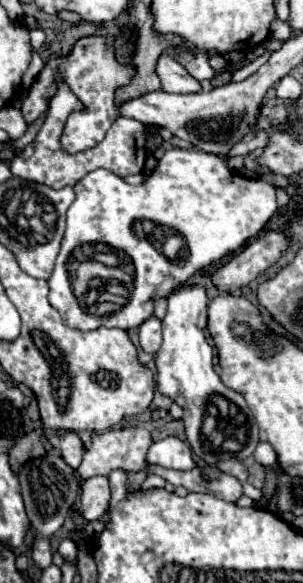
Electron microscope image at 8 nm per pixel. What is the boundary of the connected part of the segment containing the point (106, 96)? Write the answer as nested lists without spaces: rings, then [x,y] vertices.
[[[88,35],[80,37],[68,55],[50,55],[42,73],[34,79],[24,103],[22,103],[22,115],[28,125],[32,125],[40,115],[48,111],[48,101],[56,95],[58,83],[66,83],[72,93],[82,101],[82,111],[72,111],[64,123],[64,131],[60,135],[60,147],[66,153],[80,153],[86,149],[96,147],[108,127],[114,123],[114,93],[118,87],[130,85],[132,77],[136,75],[136,67],[132,63],[118,63],[116,49],[114,49],[114,37],[108,35]]]

